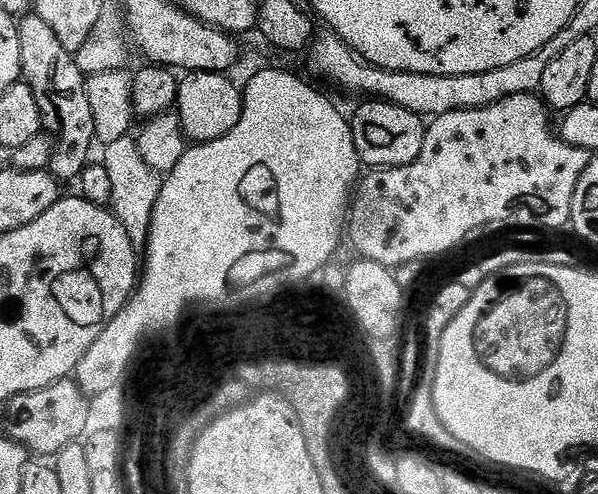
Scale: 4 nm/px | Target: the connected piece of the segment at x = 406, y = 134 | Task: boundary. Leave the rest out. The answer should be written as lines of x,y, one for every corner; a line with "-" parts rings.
369,99
356,113
351,113
350,123
354,134
354,146
358,150
361,165
369,169
406,166
422,154
425,121
402,106
394,106
386,100

